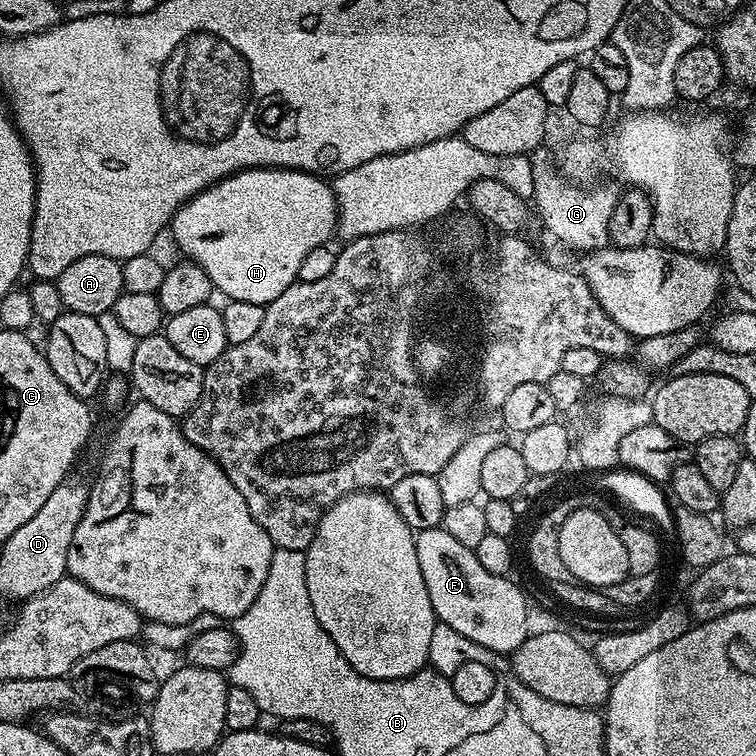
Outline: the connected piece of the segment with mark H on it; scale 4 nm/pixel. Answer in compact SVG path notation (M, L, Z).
M244 168L191 196L172 215L170 233L183 255L206 270L213 289L228 300L254 302L267 306L291 284L297 283L302 258L310 250L323 248L334 236L336 195L327 179L296 168Z

